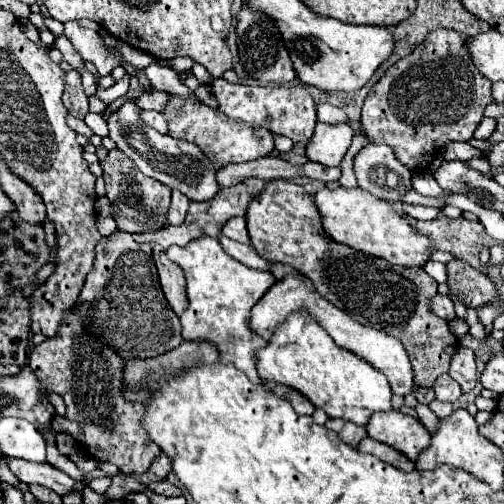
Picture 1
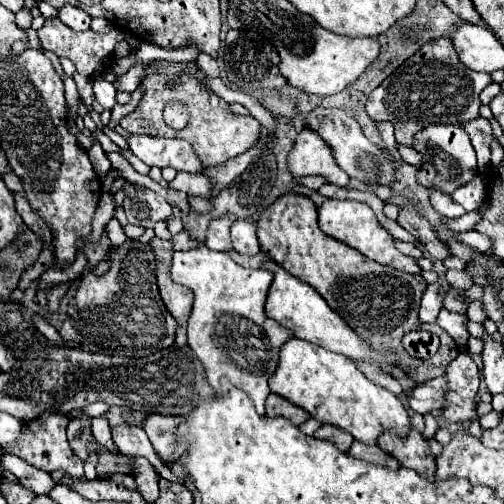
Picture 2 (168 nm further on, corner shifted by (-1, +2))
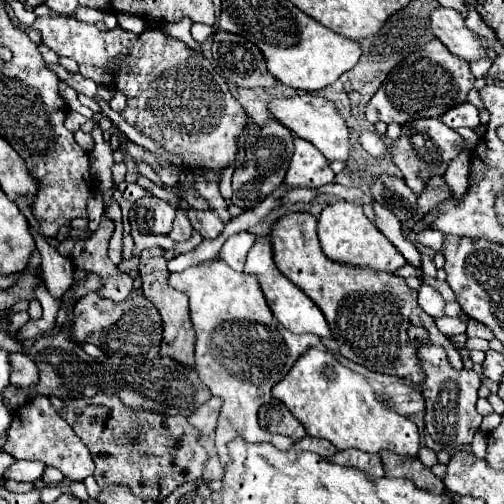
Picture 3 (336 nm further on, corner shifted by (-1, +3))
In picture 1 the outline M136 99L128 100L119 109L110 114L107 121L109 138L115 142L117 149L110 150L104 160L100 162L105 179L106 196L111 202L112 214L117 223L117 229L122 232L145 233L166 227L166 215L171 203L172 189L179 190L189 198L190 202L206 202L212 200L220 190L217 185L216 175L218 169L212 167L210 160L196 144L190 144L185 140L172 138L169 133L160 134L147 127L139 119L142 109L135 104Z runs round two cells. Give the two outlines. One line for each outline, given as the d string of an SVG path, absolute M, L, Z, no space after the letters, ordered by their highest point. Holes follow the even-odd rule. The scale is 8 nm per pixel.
M136 99L128 100L119 109L110 114L107 121L109 138L115 142L117 149L129 156L136 167L148 178L162 182L169 189L176 189L185 194L190 202L206 202L212 200L220 190L217 185L216 175L218 169L212 167L210 160L196 144L190 144L185 140L172 138L169 133L160 134L147 127L139 119L142 109L135 104Z
M119 149L110 150L100 162L105 179L106 196L111 202L117 229L122 232L145 233L166 227L166 215L171 203L171 192L162 182L142 174L135 162Z

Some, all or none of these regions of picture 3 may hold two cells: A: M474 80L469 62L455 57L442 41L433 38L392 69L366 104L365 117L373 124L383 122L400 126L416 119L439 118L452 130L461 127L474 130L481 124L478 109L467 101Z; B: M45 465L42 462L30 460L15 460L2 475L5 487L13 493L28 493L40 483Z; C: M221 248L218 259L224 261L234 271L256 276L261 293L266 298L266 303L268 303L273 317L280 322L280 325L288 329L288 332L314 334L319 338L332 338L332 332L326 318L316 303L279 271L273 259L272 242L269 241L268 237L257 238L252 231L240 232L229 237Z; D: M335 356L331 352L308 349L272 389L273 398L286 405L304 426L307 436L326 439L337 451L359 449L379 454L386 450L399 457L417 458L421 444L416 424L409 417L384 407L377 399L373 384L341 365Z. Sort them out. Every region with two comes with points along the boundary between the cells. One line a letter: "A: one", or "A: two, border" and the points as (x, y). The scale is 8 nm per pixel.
A: two, border (466, 101), (448, 107), (438, 117)
B: two, border (5, 480), (13, 479), (37, 483)
C: two, border (257, 238), (247, 252), (243, 271)
D: one

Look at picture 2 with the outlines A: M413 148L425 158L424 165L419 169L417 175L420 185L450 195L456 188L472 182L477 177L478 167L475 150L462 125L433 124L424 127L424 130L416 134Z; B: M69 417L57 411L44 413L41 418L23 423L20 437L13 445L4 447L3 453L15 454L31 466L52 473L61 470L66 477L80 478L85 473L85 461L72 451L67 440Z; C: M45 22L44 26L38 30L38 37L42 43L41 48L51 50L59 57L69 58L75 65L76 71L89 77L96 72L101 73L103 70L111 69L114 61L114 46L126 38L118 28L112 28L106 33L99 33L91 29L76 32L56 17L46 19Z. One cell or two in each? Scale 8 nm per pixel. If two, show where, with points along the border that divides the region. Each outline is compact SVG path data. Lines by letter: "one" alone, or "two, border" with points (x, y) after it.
A: one
B: one
C: one

